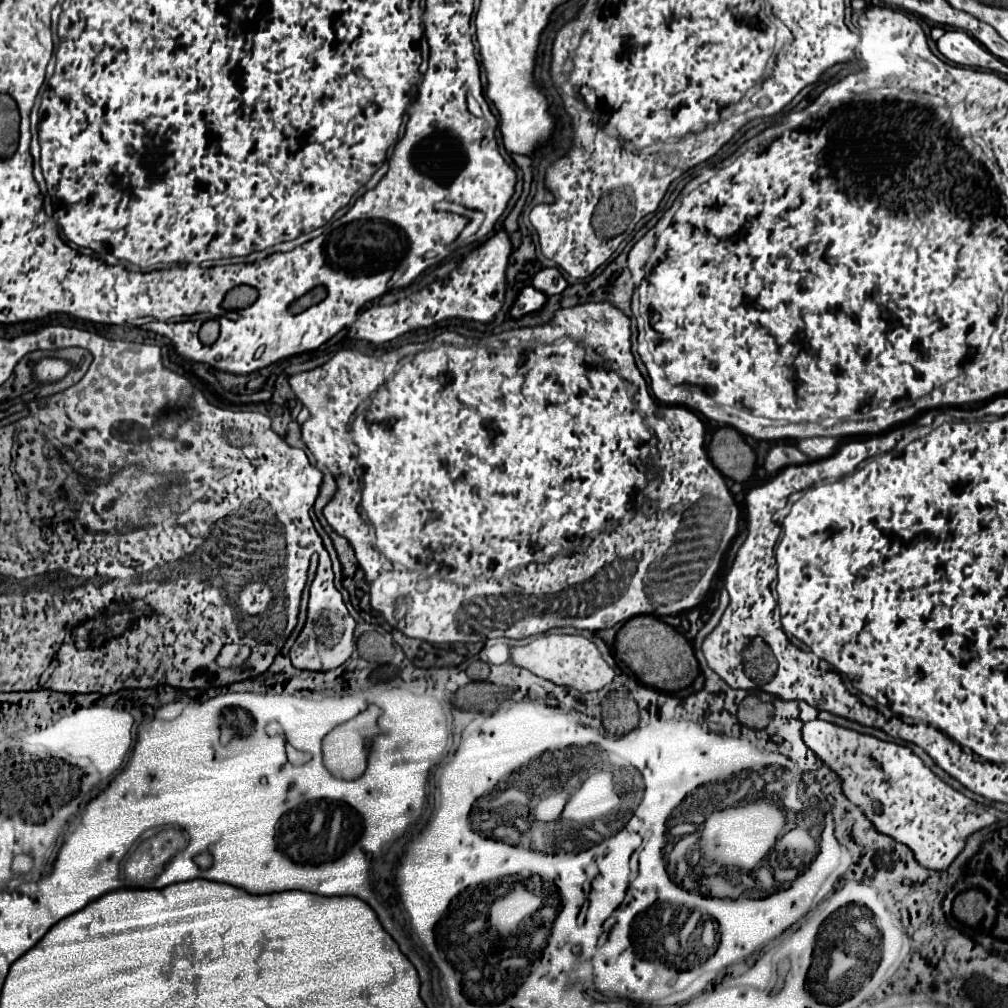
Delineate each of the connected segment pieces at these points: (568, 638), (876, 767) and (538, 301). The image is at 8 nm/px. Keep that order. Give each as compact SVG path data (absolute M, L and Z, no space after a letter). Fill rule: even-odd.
M551 633L537 637L529 645L511 649L511 661L523 669L529 669L537 677L549 679L557 685L567 685L577 691L597 691L613 681L615 671L603 661L599 649L578 634Z
M821 719L805 723L803 741L823 761L831 759L831 767L843 779L843 793L863 809L875 829L911 847L917 863L925 869L949 869L975 831L997 823L989 807L949 787L905 745L881 741L873 735L857 733ZM841 761L859 763L859 771L841 771Z
M527 287L527 289L523 289L523 291L517 295L517 299L513 301L513 305L511 305L511 315L513 315L515 319L519 319L519 317L525 315L525 313L537 311L537 309L543 307L545 299L547 299L547 297L543 297L539 291L535 291L533 287Z

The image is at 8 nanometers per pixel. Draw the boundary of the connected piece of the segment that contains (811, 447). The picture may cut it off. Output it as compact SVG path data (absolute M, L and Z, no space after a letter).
M807 437L807 439L801 439L797 441L797 447L799 451L803 451L811 461L817 461L817 459L823 459L823 457L829 457L835 449L837 449L837 439L833 437Z

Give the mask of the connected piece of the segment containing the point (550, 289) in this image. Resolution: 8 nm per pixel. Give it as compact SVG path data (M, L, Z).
M547 267L535 273L533 287L545 295L559 295L567 287L567 281L563 281L563 275L555 267Z

